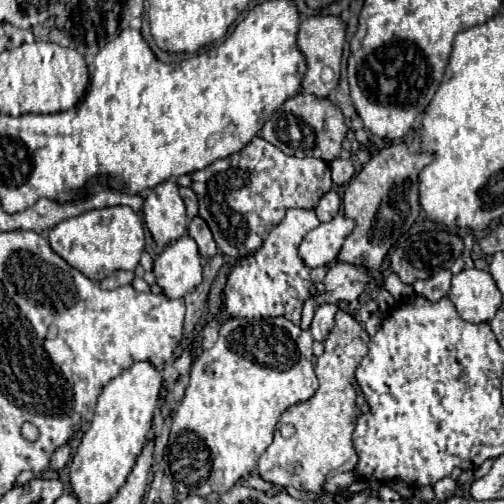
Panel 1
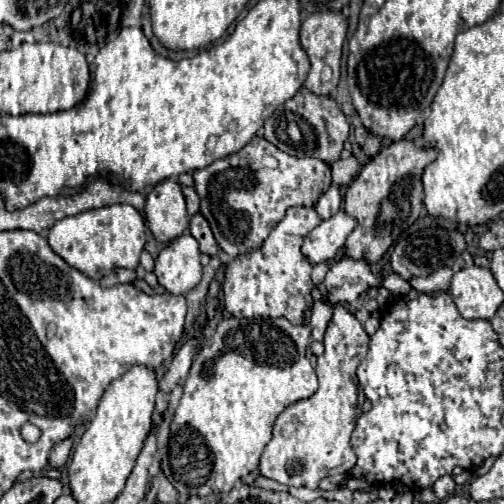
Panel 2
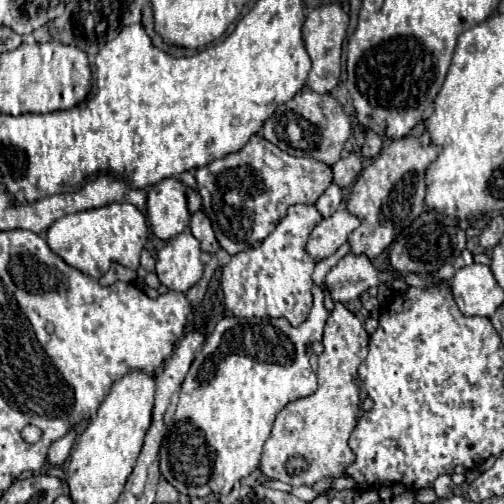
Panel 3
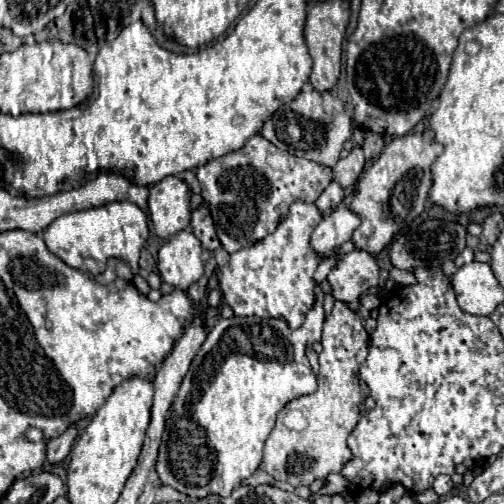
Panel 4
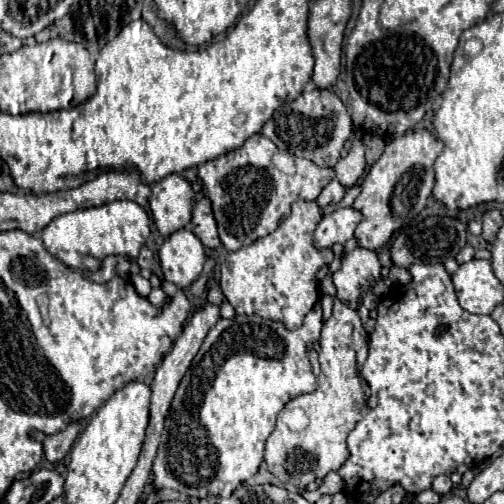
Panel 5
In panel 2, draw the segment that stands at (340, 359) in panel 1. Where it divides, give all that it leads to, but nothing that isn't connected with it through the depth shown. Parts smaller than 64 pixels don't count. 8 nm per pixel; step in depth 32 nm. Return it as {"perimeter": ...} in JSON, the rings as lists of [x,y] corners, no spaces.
{"perimeter":[[[336,304],[332,322],[330,322],[330,326],[326,330],[326,336],[324,336],[324,348],[326,350],[324,350],[322,356],[318,356],[318,364],[316,364],[316,374],[318,374],[320,388],[316,390],[314,396],[290,404],[278,416],[278,420],[274,424],[274,436],[268,442],[268,446],[264,448],[262,458],[260,458],[260,474],[264,478],[272,478],[272,480],[276,480],[280,484],[294,486],[294,488],[306,486],[306,488],[318,490],[318,484],[326,476],[334,476],[338,472],[348,472],[348,470],[354,468],[356,454],[354,454],[354,450],[350,446],[350,436],[352,436],[356,420],[360,416],[356,368],[362,362],[362,358],[366,356],[366,352],[368,352],[369,341],[370,336],[366,334],[362,324],[350,312],[346,312],[340,304]]]}

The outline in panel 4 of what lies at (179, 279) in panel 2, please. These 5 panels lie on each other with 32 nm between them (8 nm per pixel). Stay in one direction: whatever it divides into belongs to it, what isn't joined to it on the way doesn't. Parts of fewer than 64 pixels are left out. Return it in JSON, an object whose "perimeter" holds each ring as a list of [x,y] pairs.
{"perimeter":[[[190,230],[174,234],[158,252],[160,280],[174,286],[176,290],[188,290],[202,278],[204,266],[200,256],[200,240]]]}

